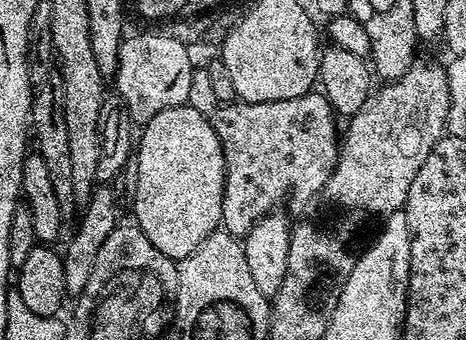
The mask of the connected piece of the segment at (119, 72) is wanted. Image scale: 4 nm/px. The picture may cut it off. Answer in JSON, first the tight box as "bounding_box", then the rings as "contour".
{"bounding_box":[114,32,193,126],"contour":[[[140,32],[137,36],[128,34],[121,40],[118,50],[114,92],[126,102],[133,125],[143,126],[154,118],[154,114],[188,103],[193,71],[192,56],[178,37],[159,36],[156,32]]]}

